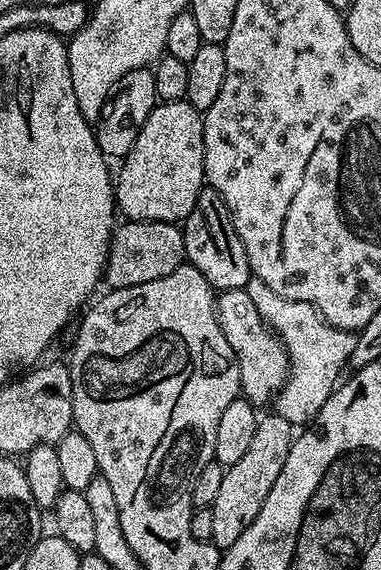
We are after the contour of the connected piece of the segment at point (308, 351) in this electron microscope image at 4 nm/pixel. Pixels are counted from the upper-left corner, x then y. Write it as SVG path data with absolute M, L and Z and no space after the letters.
M251 277L244 289L248 297L252 297L252 305L256 305L262 320L278 334L290 358L290 372L280 393L274 398L273 410L296 429L305 428L313 424L320 409L324 409L324 401L328 401L343 378L342 370L347 370L358 336L353 331L336 329L311 303L280 297L280 293L268 289L264 281Z

